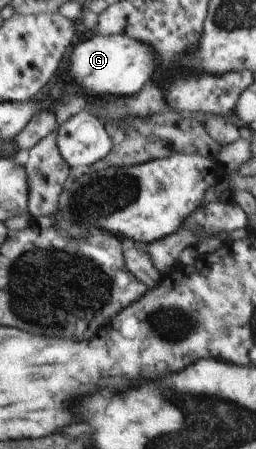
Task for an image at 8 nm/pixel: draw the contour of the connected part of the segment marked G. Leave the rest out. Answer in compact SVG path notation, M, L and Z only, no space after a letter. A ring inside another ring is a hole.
M95 35L88 40L76 41L70 57L70 76L72 81L69 87L78 88L86 96L106 97L108 94L112 96L130 96L141 91L148 82L153 78L153 72L157 65L157 57L153 52L151 45L147 45L129 36L124 35Z

